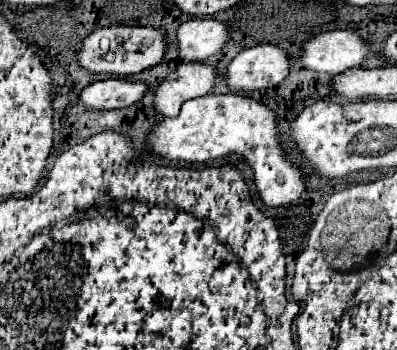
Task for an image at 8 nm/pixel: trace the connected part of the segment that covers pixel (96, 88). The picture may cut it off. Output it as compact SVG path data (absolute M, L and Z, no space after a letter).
M99 80L89 86L85 86L79 94L79 100L85 108L97 108L97 110L111 110L111 108L123 108L129 104L135 104L143 94L147 86L141 82L127 82L127 80Z

